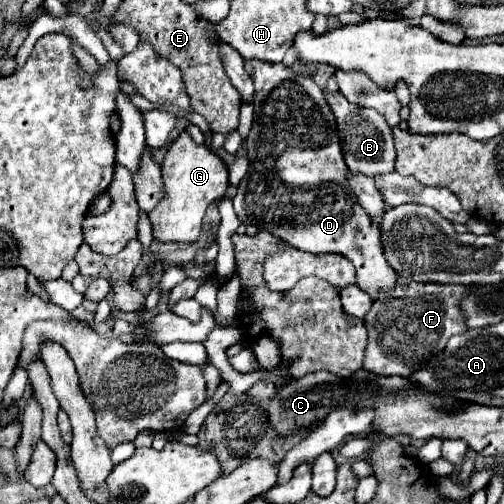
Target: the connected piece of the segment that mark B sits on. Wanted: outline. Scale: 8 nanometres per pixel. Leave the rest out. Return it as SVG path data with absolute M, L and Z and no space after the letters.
M324 91L324 97L326 97L326 103L330 105L334 119L336 119L338 135L342 141L342 153L344 153L344 161L346 161L348 169L352 173L362 173L366 177L392 173L394 161L396 161L392 129L382 119L382 115L378 115L374 109L366 109L366 107L358 107L358 105L350 103L342 93Z

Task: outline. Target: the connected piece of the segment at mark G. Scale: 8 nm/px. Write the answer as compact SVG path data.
M182 131L182 135L178 135L178 139L170 145L166 163L162 163L162 179L166 183L166 195L162 203L148 213L154 227L154 237L158 241L194 243L200 235L206 207L212 201L222 199L226 193L228 167L214 151L210 151L206 145L194 143L194 139Z

